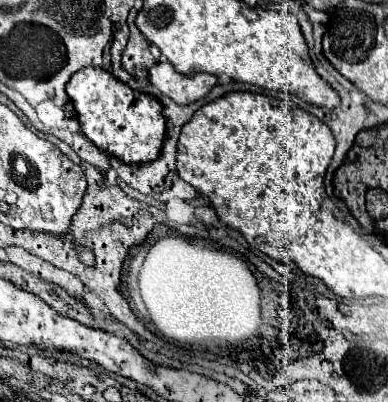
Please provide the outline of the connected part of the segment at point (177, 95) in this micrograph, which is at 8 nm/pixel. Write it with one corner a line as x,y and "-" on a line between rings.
157,62
149,68
151,84
177,104
193,104
207,96
217,84
213,74
179,74
169,62

